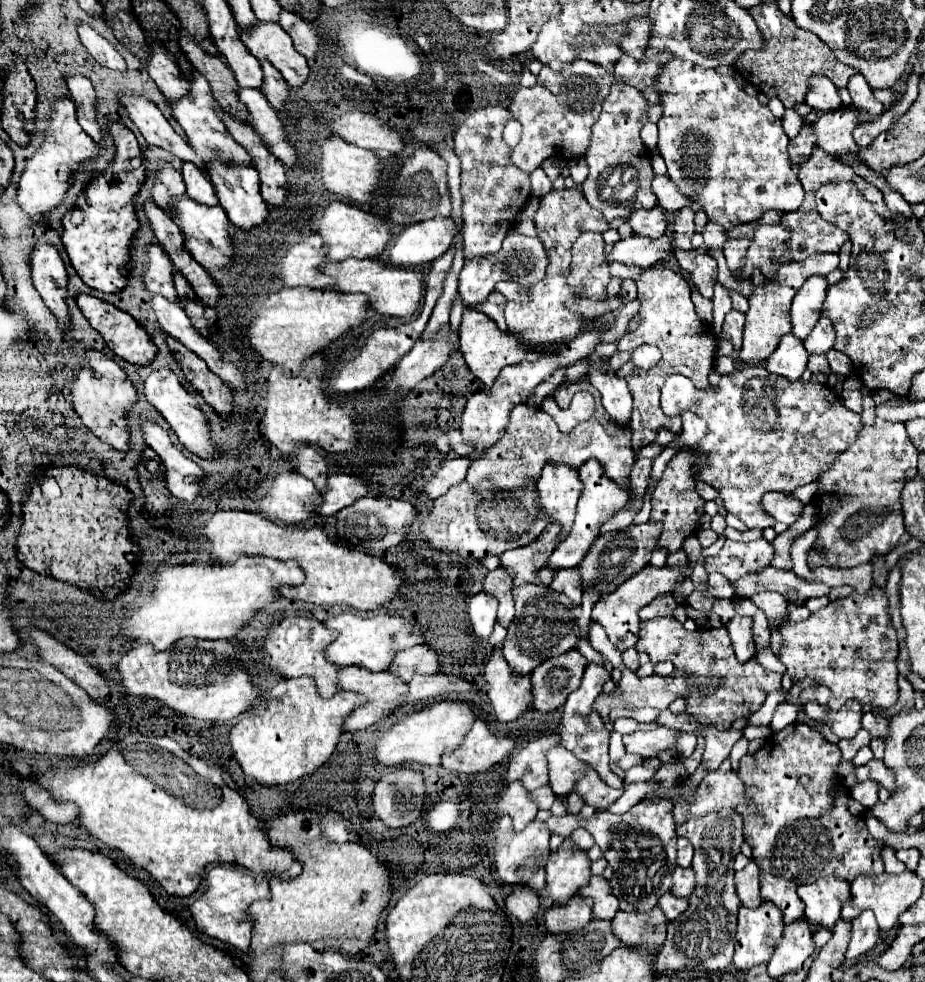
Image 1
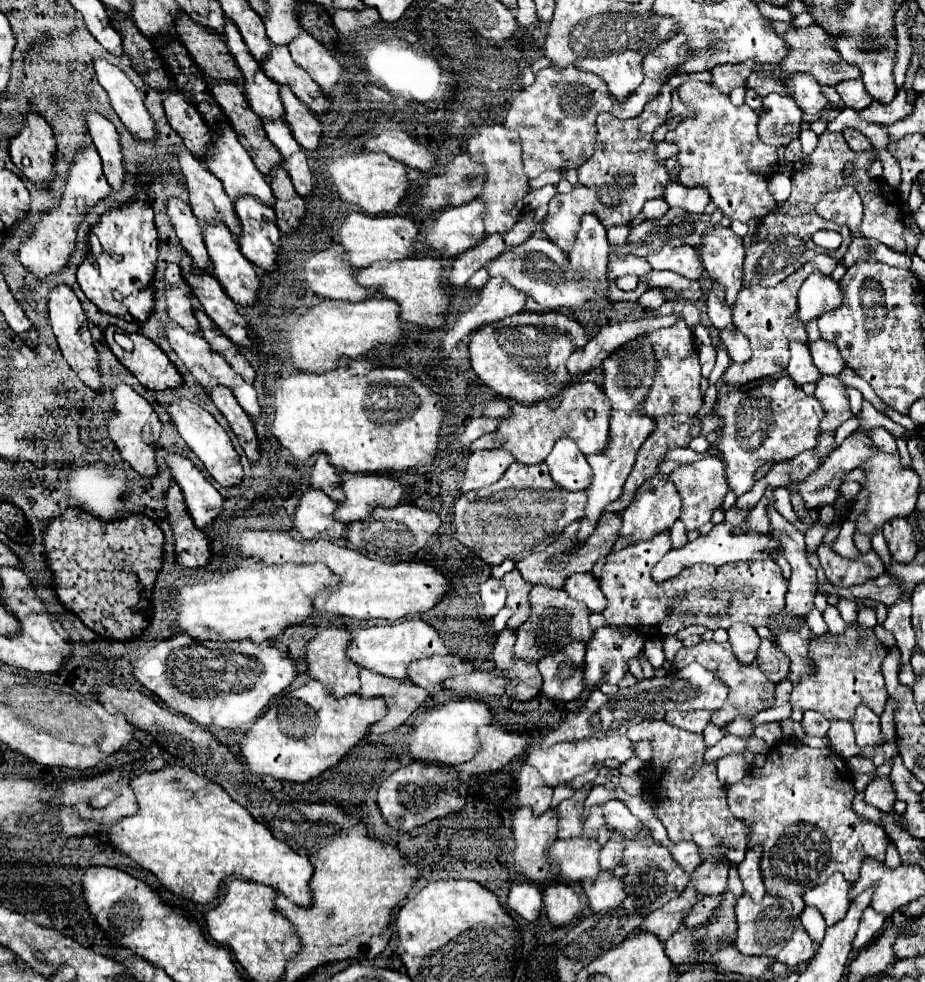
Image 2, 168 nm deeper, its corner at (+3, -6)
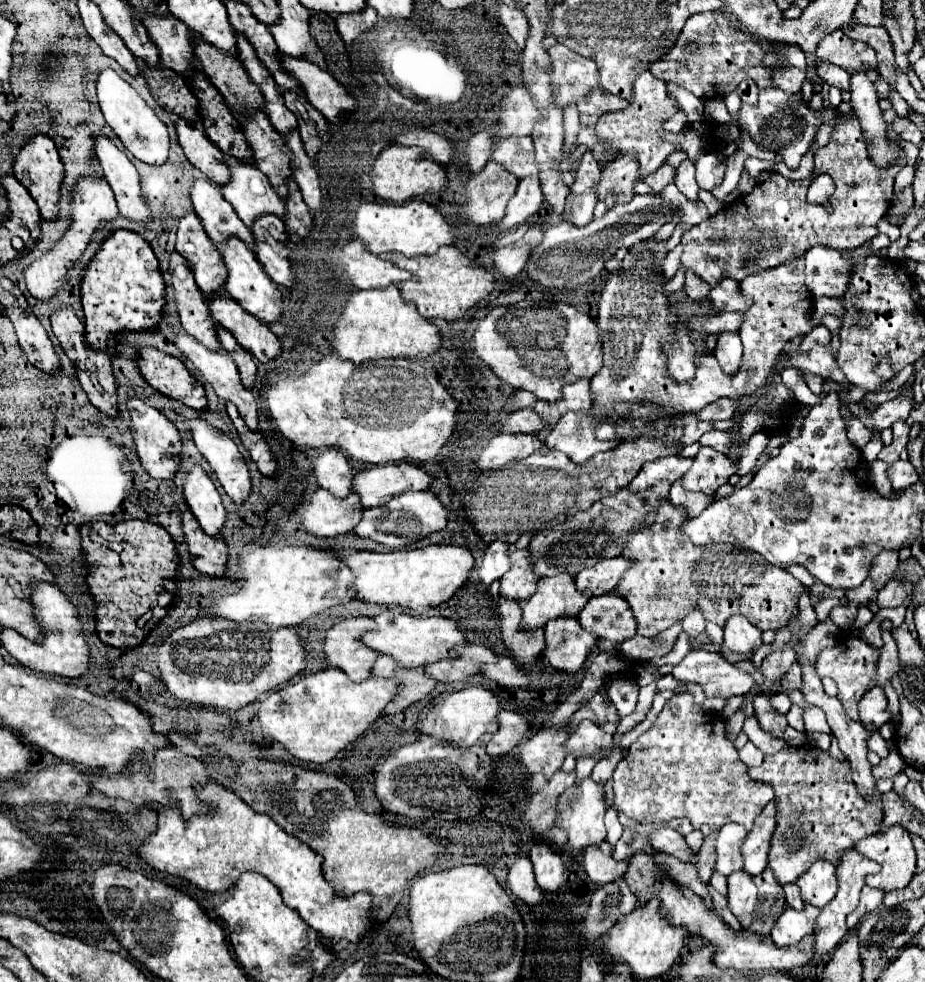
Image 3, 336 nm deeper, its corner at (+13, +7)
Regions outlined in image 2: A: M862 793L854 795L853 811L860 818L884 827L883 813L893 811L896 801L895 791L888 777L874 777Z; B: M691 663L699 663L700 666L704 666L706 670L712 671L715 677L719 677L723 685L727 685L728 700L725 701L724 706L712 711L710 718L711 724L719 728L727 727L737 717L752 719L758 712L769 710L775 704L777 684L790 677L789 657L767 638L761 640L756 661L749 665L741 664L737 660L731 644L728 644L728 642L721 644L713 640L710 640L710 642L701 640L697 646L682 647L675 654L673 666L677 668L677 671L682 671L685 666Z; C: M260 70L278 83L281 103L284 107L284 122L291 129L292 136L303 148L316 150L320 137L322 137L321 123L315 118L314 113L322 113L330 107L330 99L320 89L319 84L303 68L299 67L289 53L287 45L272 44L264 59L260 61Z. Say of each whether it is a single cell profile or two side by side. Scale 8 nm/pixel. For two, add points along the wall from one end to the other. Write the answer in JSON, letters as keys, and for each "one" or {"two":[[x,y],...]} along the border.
{"A":{"two":[[862,792],[862,799],[867,804],[873,805],[884,812]]},"B":{"two":[[756,661],[758,667],[776,684]]},"C":{"two":[[278,85],[284,83],[313,113]]}}

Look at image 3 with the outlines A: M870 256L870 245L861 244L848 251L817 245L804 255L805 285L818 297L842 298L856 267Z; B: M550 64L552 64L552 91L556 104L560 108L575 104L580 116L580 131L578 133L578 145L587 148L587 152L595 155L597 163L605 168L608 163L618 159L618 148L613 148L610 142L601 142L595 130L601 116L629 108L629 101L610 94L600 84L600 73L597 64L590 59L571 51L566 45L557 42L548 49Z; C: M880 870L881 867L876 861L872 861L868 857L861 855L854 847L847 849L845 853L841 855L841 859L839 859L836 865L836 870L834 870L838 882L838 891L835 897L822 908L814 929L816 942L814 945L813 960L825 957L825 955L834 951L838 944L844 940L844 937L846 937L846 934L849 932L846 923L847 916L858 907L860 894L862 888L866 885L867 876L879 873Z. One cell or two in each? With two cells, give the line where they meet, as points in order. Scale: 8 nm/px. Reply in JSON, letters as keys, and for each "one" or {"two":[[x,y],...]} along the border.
{"A":"one","B":"one","C":"one"}

